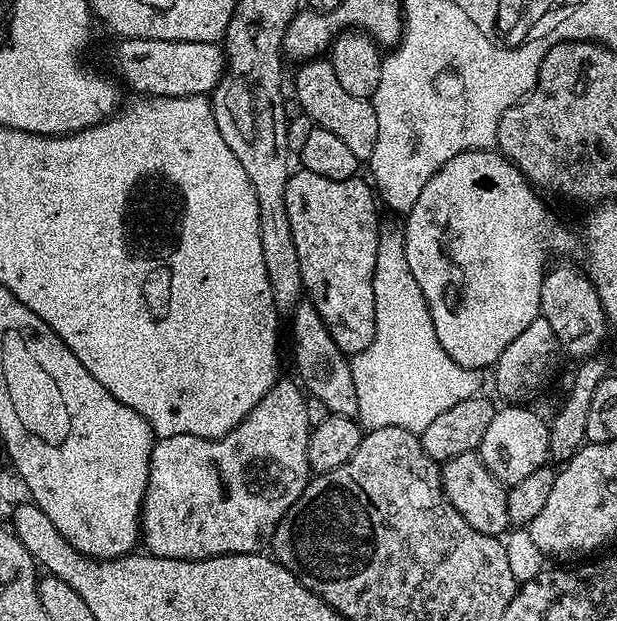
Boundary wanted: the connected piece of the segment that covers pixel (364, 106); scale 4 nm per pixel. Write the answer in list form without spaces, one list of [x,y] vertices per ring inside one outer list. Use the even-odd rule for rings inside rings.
[[[324,57],[306,60],[296,69],[297,79],[293,82],[293,90],[297,93],[297,102],[301,105],[302,112],[313,121],[314,127],[339,136],[343,145],[356,156],[358,163],[368,163],[371,152],[375,152],[375,144],[379,140],[379,120],[375,117],[372,101],[349,95],[340,86],[335,76],[335,68],[331,68],[331,64]]]

